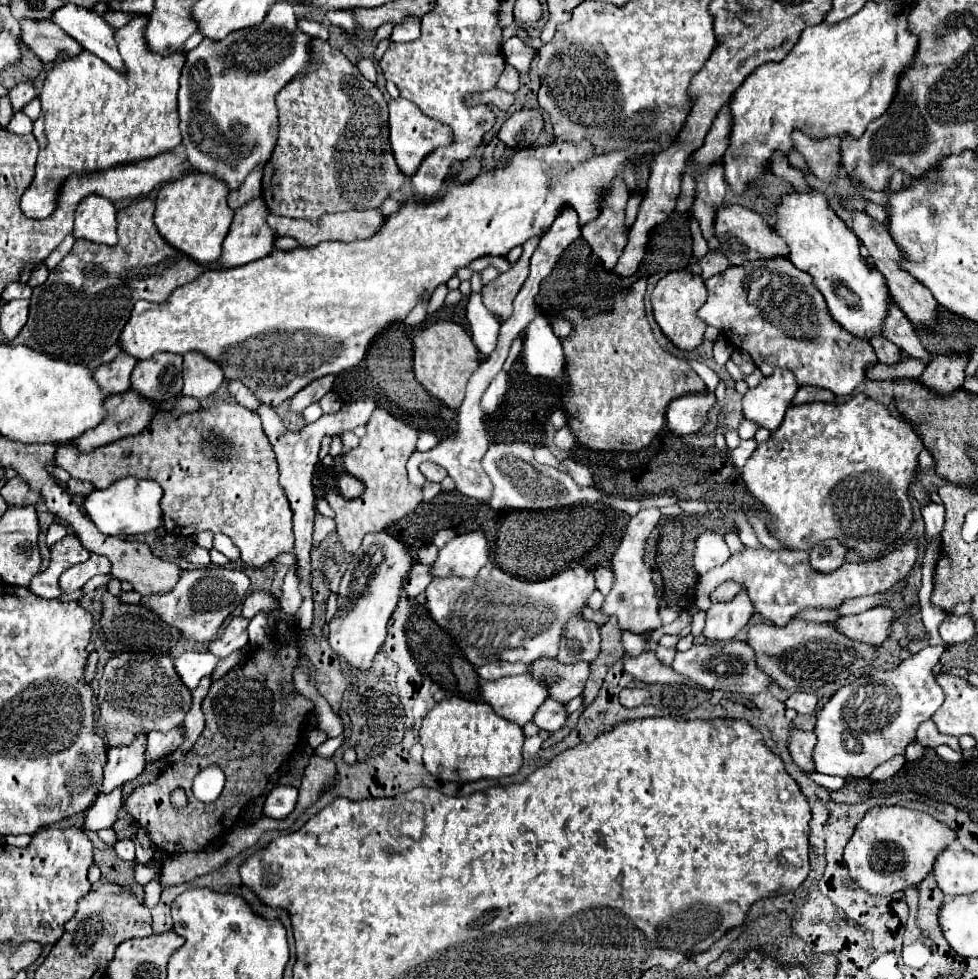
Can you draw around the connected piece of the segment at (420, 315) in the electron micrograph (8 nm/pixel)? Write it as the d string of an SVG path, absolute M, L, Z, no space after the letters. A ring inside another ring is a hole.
M421 301L405 319L405 327L413 329L413 327L419 327L423 321L425 321L425 315L427 315L427 301Z

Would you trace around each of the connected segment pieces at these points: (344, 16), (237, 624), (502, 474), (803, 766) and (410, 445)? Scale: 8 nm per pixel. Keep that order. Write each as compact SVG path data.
M331 11L331 13L327 13L325 17L327 17L327 21L329 21L331 25L337 25L337 27L345 29L347 33L351 33L351 35L357 35L357 29L359 29L359 25L357 25L357 21L355 21L355 15L353 15L353 13L347 13L347 11L335 13L335 11Z
M233 617L231 623L225 627L225 633L219 639L209 643L209 653L213 653L215 657L223 659L223 657L229 657L233 651L245 647L249 643L247 625L249 625L247 619Z
M491 443L489 451L483 457L483 469L489 475L493 483L493 499L489 505L493 509L509 509L509 511L523 511L523 509L559 509L559 507L571 507L575 503L607 503L609 507L617 511L625 511L627 515L635 515L641 509L650 507L666 507L677 503L677 497L652 497L642 500L615 499L603 495L599 489L593 487L579 487L569 475L559 473L553 467L541 465L533 457L533 449L527 443Z
M795 729L793 735L791 735L789 751L793 755L793 761L799 765L799 769L803 773L813 773L815 771L815 765L813 765L813 747L815 747L815 743L817 743L815 733Z
M377 407L367 423L367 433L361 443L351 449L343 457L343 467L349 475L363 481L365 491L357 499L345 499L337 495L335 489L327 493L327 503L335 511L337 535L341 545L353 555L361 545L363 537L373 531L381 531L387 525L399 521L407 513L415 511L415 507L423 501L423 493L419 487L411 485L407 479L407 459L415 452L420 432L415 428L407 427L403 421L391 417L383 407Z

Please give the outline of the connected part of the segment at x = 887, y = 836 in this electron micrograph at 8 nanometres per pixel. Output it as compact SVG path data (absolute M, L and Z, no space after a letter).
M873 807L857 825L845 847L845 861L853 881L873 895L893 895L919 885L933 873L935 859L945 851L957 833L927 813L907 807Z

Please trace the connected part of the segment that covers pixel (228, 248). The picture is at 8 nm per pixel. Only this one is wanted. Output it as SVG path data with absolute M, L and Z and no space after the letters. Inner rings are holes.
M261 197L247 201L235 211L231 229L223 241L221 267L237 267L269 255L275 247L275 231L267 225L267 207Z

